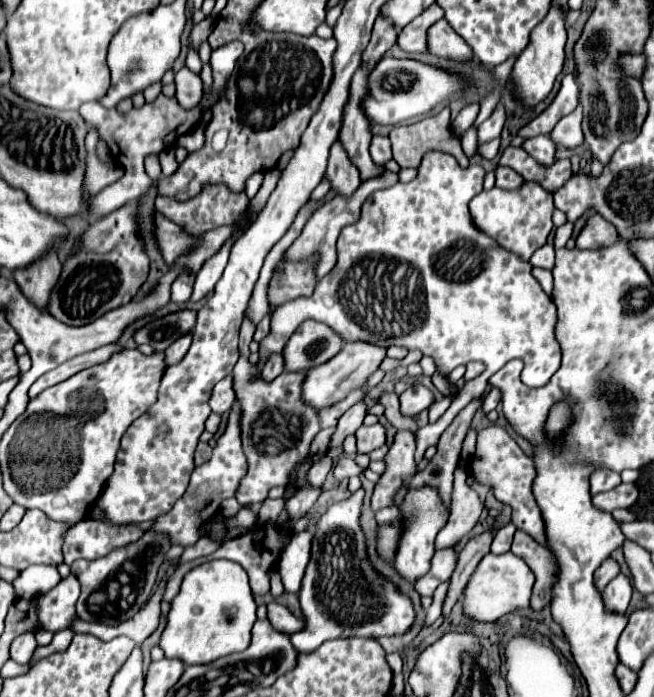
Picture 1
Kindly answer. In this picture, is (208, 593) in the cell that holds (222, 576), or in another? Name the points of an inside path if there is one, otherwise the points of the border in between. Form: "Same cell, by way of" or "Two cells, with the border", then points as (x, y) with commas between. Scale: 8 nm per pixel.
Same cell, by way of (218, 586)

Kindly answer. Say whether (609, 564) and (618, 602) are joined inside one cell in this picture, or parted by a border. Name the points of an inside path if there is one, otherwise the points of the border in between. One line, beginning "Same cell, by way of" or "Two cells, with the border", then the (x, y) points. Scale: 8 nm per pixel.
Two cells, with the border (601, 592), (604, 592), (606, 585), (609, 585), (610, 581), (613, 581), (614, 577), (617, 577), (621, 573)

